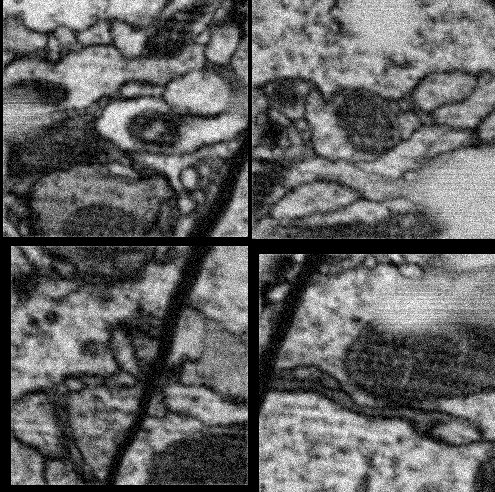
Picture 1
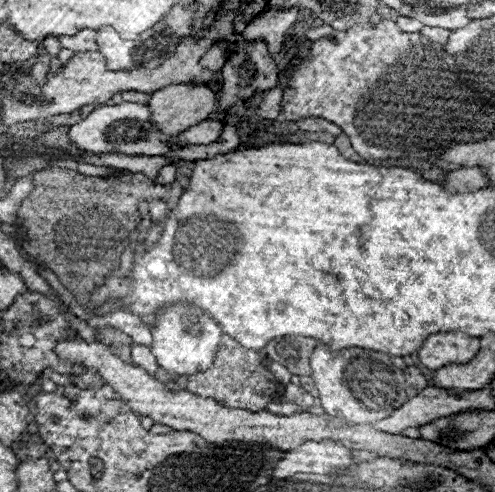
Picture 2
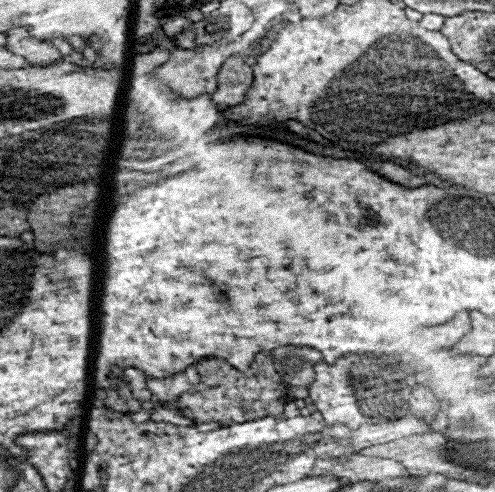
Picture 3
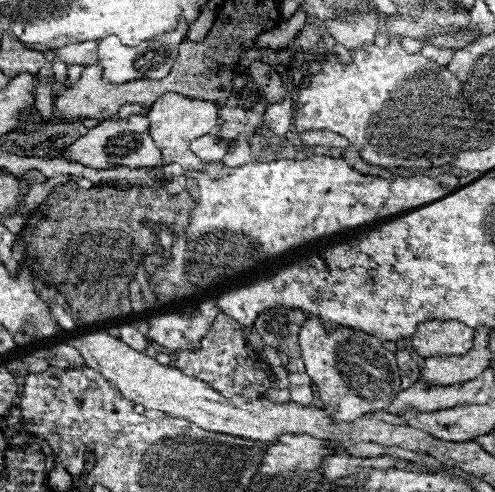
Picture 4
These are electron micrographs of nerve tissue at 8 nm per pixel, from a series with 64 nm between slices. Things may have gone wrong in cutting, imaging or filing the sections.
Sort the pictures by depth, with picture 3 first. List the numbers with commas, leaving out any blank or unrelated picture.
3, 1, 2, 4

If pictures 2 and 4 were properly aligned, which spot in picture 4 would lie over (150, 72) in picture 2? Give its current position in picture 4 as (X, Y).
(154, 81)

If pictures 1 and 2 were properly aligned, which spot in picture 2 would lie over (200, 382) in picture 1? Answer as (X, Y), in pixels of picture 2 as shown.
(206, 396)

